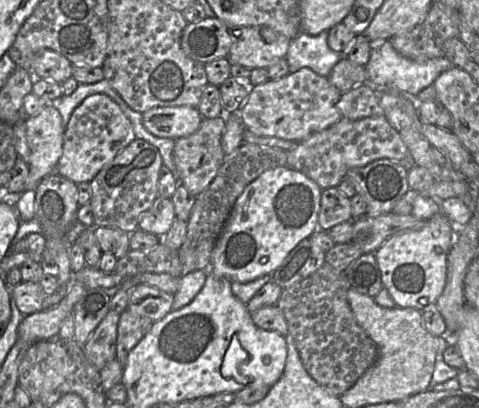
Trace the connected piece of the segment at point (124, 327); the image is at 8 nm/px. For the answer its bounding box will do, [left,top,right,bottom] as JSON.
[116,308,153,366]

